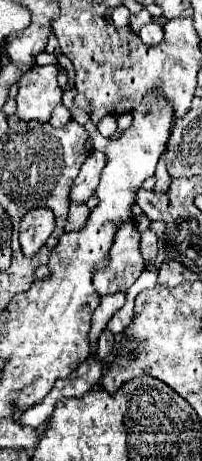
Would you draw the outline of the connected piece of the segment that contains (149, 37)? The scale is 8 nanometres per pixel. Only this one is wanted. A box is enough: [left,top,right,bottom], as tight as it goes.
[139,25,163,45]

